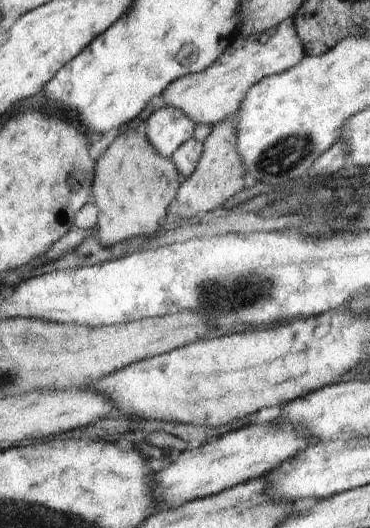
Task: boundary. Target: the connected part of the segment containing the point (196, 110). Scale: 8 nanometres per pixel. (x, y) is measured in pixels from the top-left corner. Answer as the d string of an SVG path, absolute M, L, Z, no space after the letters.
M292 17L277 25L276 33L264 44L253 36L234 36L231 44L210 66L195 74L186 74L174 80L162 93L165 105L183 111L192 122L220 123L226 118L234 118L243 102L246 92L263 77L285 72L294 67L304 56L304 46L297 37Z

